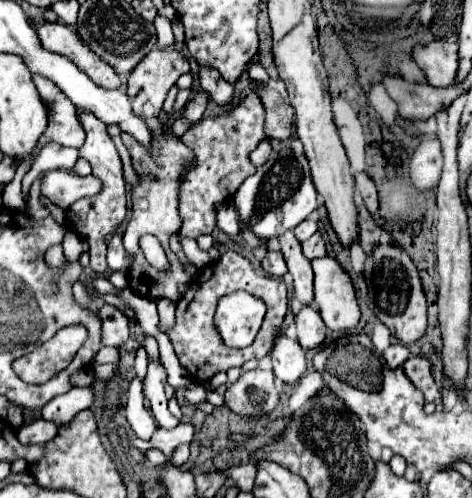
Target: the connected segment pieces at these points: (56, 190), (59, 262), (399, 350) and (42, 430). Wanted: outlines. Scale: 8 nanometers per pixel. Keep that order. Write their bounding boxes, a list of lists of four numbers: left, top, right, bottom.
[[41,169,101,209],[45,244,66,268],[385,343,409,369],[17,419,57,445]]

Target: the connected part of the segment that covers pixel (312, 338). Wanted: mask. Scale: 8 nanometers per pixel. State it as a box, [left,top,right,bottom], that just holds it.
[295,305,327,349]

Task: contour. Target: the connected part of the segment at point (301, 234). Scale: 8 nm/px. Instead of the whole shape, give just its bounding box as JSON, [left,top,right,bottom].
[293,217,317,241]

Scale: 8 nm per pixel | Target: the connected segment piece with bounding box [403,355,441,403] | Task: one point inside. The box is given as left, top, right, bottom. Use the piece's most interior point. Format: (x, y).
(418, 370)

